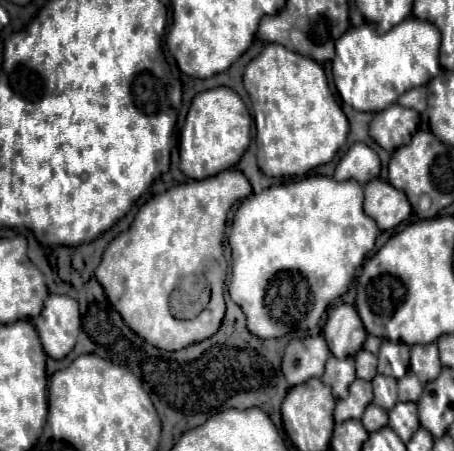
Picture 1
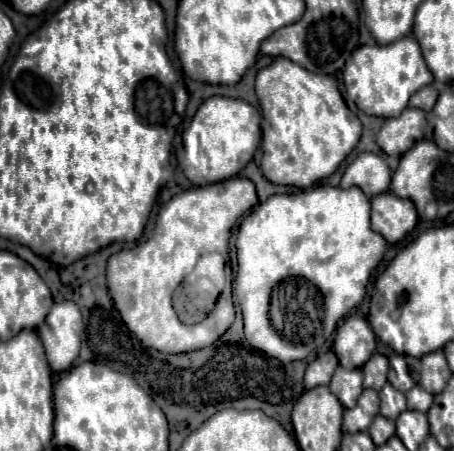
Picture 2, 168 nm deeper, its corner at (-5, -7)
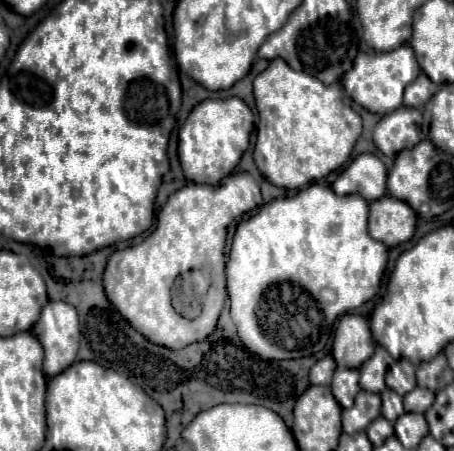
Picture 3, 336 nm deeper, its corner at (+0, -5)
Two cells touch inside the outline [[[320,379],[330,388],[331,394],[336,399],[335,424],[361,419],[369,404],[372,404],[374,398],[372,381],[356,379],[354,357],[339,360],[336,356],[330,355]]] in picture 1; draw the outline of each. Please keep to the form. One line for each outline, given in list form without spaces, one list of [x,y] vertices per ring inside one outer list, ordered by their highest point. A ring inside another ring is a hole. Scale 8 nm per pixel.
[[[330,355],[320,379],[330,388],[335,399],[345,399],[352,382],[356,379],[354,357],[339,360],[336,356]]]
[[[355,379],[349,388],[347,397],[336,399],[334,423],[341,424],[346,420],[361,419],[369,404],[372,404],[373,398],[372,381]]]

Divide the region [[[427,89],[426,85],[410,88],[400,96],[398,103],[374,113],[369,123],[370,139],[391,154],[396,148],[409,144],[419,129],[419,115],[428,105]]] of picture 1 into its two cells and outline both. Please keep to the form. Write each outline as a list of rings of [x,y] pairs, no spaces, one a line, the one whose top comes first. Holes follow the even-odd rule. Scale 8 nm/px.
[[[426,85],[417,86],[416,88],[410,88],[409,91],[403,93],[398,99],[399,105],[404,108],[411,108],[417,110],[417,112],[424,112],[427,104],[428,87]]]
[[[399,103],[389,105],[386,110],[374,113],[369,123],[370,139],[389,153],[409,144],[418,131],[420,112],[404,108]]]

